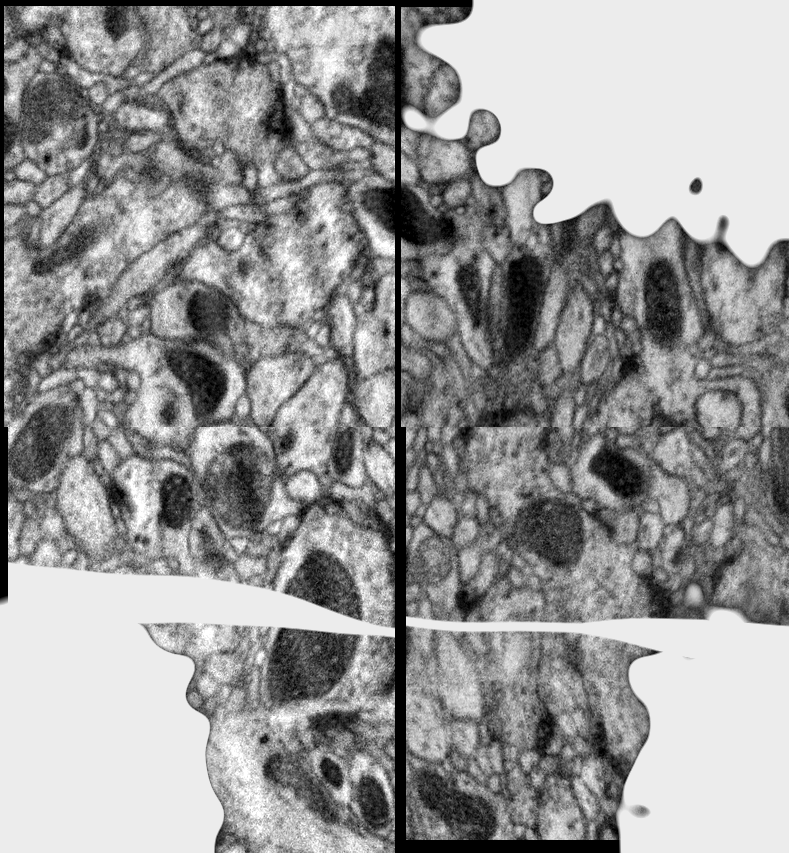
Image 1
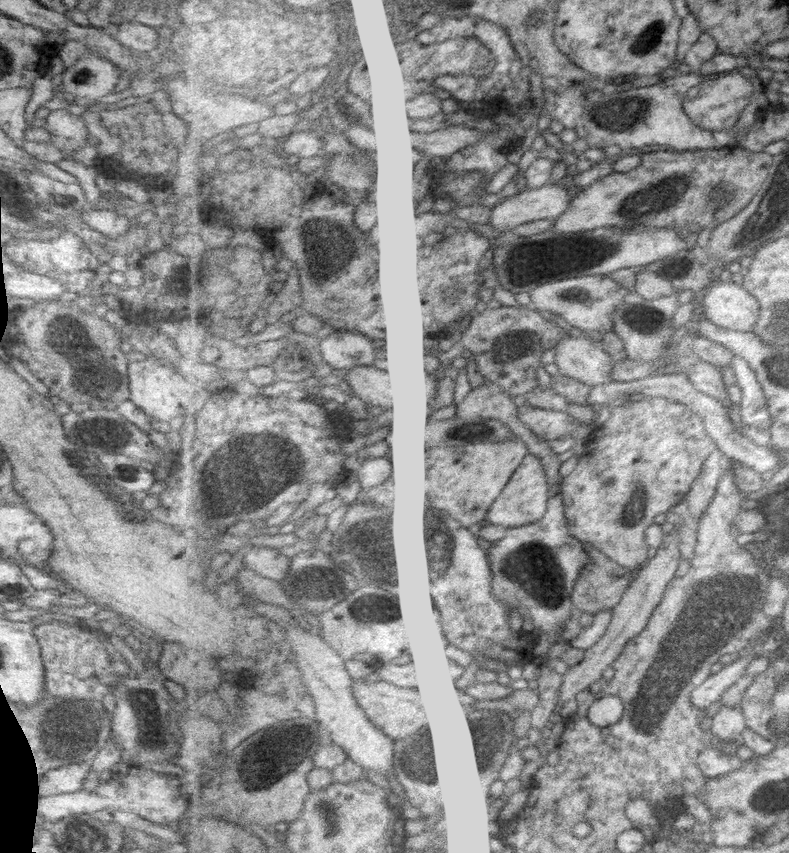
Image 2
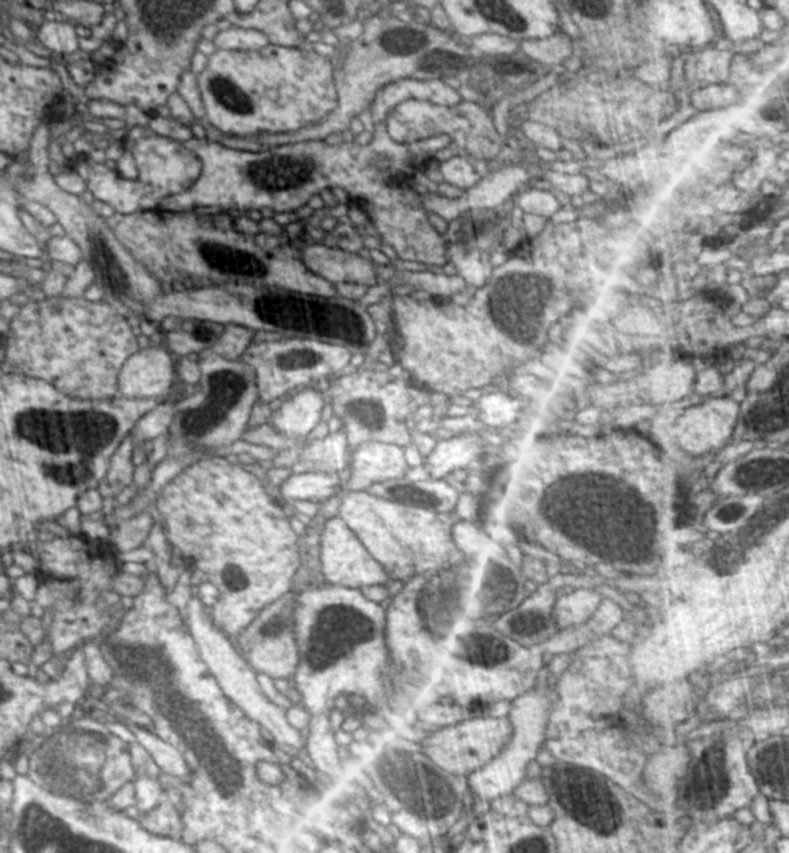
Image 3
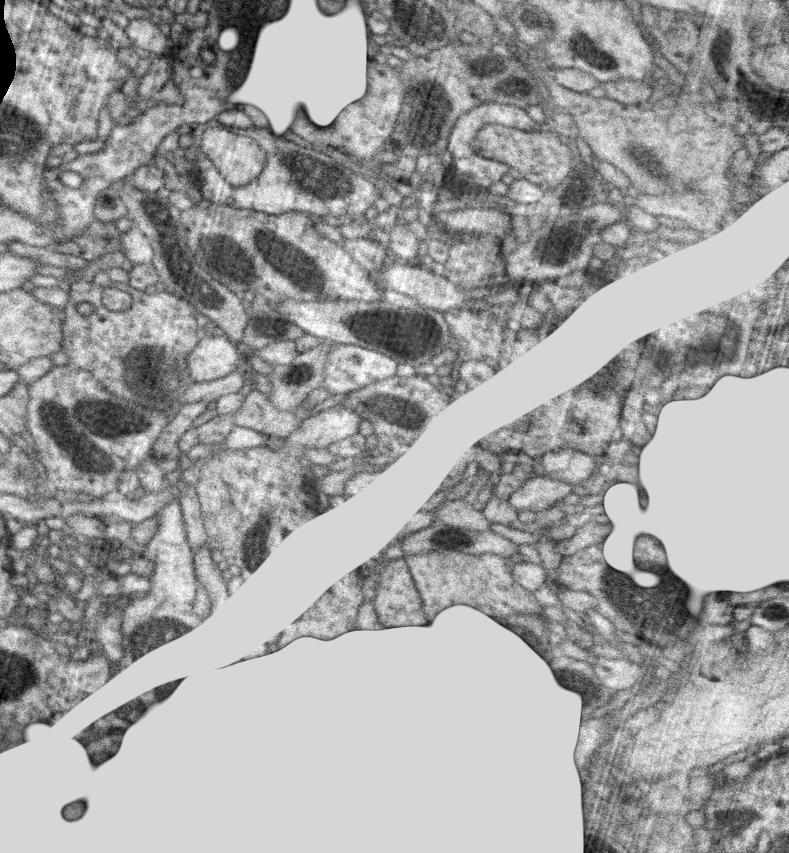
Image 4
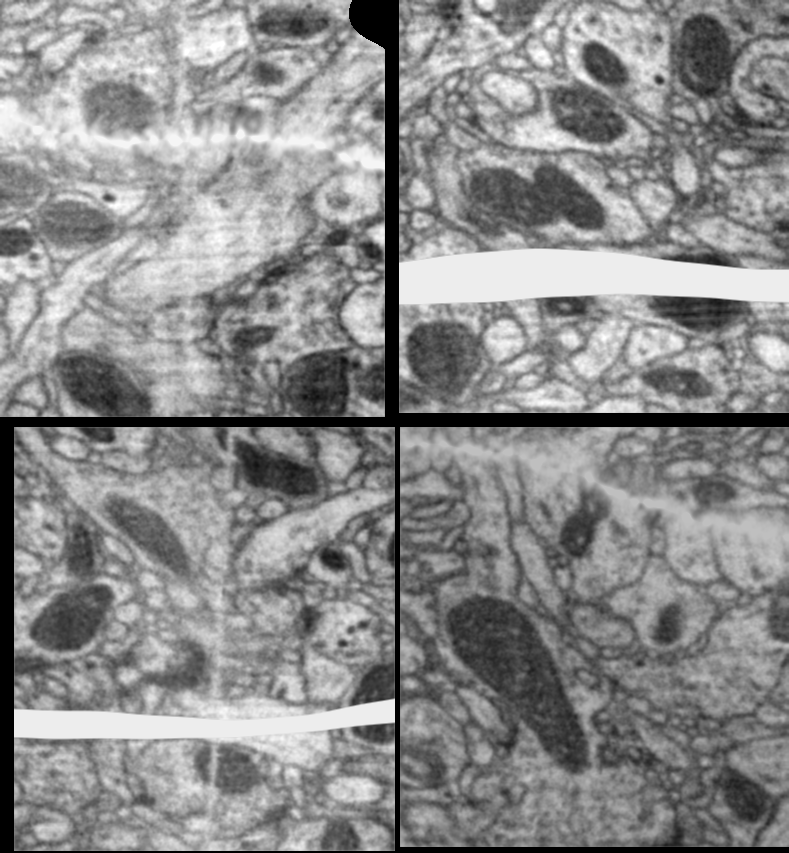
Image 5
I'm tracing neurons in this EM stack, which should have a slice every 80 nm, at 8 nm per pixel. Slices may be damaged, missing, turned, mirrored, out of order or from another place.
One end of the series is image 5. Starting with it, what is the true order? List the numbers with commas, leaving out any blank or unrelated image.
5, 4, 2, 3, 1

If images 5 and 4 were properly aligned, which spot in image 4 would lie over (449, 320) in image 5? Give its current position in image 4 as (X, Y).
(165, 339)

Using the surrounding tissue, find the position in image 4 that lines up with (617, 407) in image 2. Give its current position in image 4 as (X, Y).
(288, 462)

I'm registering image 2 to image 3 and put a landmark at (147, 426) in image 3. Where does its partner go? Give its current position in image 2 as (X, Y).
(733, 364)

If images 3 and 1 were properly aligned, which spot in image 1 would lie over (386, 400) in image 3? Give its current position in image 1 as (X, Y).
(438, 415)

